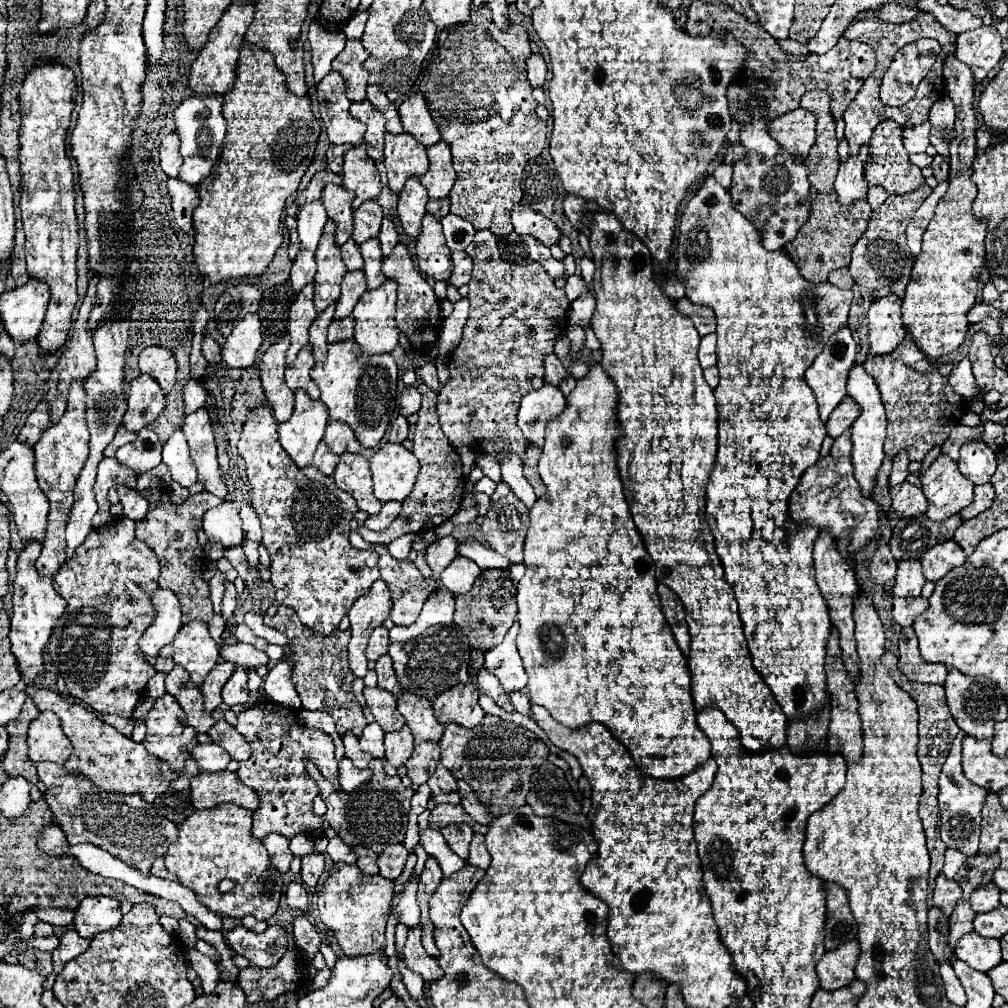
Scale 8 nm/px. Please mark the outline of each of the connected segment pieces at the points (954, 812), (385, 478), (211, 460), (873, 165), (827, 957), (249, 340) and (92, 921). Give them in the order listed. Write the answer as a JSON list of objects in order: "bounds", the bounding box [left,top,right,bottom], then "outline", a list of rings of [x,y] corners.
[{"bounds":[938,730,986,856],"outline":[[[960,730],[958,736],[954,738],[952,742],[952,748],[950,748],[950,754],[942,766],[942,772],[940,772],[940,792],[938,792],[938,804],[940,804],[940,836],[942,836],[942,842],[948,846],[948,848],[954,848],[954,850],[960,850],[962,854],[966,856],[974,856],[978,852],[978,838],[980,838],[980,810],[982,810],[982,804],[984,804],[984,796],[986,796],[986,790],[972,784],[964,772],[962,772],[962,764],[960,764],[960,758],[962,758],[962,742],[964,738],[964,732]]]},{"bounds":[370,444,420,502],"outline":[[[384,444],[370,458],[374,496],[380,502],[402,502],[414,488],[420,464],[402,444]]]},{"bounds":[182,408,226,498],"outline":[[[198,408],[196,412],[188,414],[184,418],[182,432],[188,440],[190,456],[198,470],[198,482],[202,482],[210,494],[218,498],[226,498],[226,486],[220,480],[220,472],[218,472],[216,444],[214,444],[214,432],[208,410]]]},{"bounds":[866,120,924,194],"outline":[[[884,120],[874,128],[870,140],[870,158],[866,162],[866,178],[870,186],[882,186],[890,194],[906,194],[924,184],[920,168],[908,162],[908,152],[902,146],[902,126],[894,120]]]},{"bounds":[816,940,860,990],"outline":[[[850,940],[844,946],[828,950],[816,968],[820,978],[820,988],[838,990],[852,984],[852,980],[856,978],[854,968],[856,968],[858,956],[860,956],[858,940]]]},{"bounds":[222,314,262,368],"outline":[[[248,314],[240,320],[226,344],[222,346],[222,360],[232,368],[250,368],[256,360],[256,352],[262,344],[262,324],[258,314]]]},{"bounds":[74,896,120,938],"outline":[[[88,896],[74,912],[74,928],[82,938],[112,930],[120,924],[120,902],[108,896]]]}]

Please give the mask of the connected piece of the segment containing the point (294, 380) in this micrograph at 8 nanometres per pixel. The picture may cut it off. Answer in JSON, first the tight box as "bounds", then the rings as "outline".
{"bounds":[286,344,320,400],"outline":[[[306,344],[300,352],[298,358],[294,360],[294,364],[290,364],[286,368],[286,384],[292,390],[306,390],[314,400],[320,398],[320,390],[318,386],[312,382],[310,378],[310,368],[314,366],[314,356],[312,356],[312,344]]]}

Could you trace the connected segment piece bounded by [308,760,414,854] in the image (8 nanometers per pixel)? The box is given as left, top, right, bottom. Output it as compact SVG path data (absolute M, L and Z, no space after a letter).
M372 760L368 768L372 770L372 780L356 788L356 792L344 792L342 788L332 786L328 780L324 780L324 776L320 776L316 764L308 764L308 774L312 776L312 780L316 780L320 796L326 802L328 812L324 818L344 840L344 844L366 846L376 854L380 854L388 844L398 844L404 840L408 828L410 798L414 796L414 788L404 786L400 782L400 776L388 776L382 768L382 760Z

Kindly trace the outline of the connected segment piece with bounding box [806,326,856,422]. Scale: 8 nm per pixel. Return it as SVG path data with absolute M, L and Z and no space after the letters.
M844 326L840 332L836 332L824 346L822 354L814 360L814 364L806 370L806 384L812 388L816 400L818 400L818 412L820 420L826 422L830 412L840 404L840 400L846 396L846 382L848 382L848 372L852 364L856 362L856 344L852 340L852 334L848 326Z

